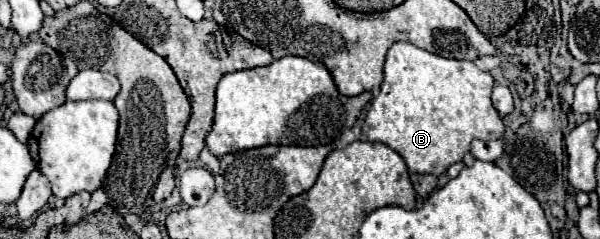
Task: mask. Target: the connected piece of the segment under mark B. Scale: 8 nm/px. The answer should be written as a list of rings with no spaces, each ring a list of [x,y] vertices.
[[[395,43],[385,59],[385,79],[365,117],[363,133],[397,151],[411,173],[441,175],[463,159],[473,139],[499,139],[505,125],[491,105],[493,77],[473,61],[433,55],[413,43]]]

